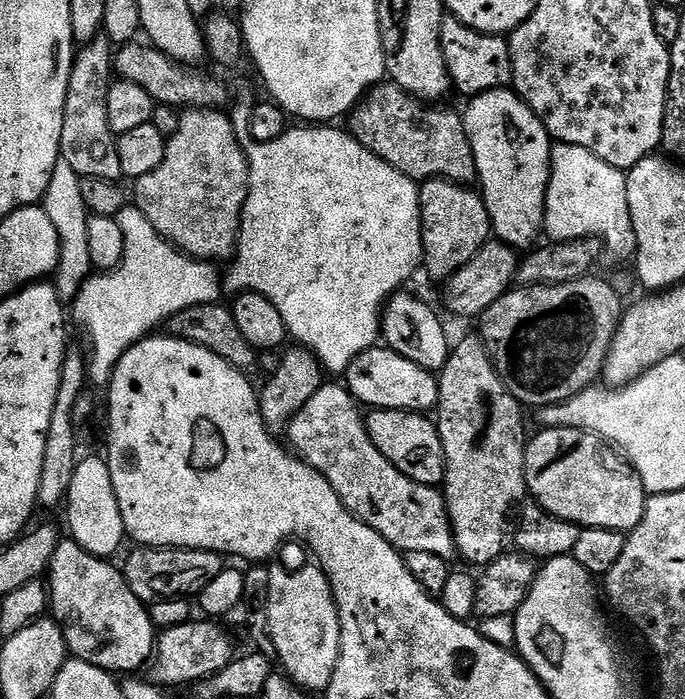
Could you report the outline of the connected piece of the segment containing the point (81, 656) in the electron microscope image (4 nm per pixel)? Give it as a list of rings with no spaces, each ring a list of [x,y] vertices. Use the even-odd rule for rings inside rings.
[[[71,538],[61,539],[52,565],[46,573],[50,593],[50,616],[62,630],[69,653],[77,660],[85,660],[104,672],[136,674],[140,667],[151,661],[156,651],[158,630],[152,625],[151,611],[138,599],[134,590],[124,581],[123,571],[107,559],[92,556]]]

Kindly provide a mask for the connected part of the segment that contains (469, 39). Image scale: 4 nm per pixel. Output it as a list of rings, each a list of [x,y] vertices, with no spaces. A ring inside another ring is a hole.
[[[445,15],[440,31],[440,48],[448,67],[452,88],[460,91],[464,98],[493,92],[496,88],[508,88],[512,82],[512,55],[508,40],[500,34],[476,32],[466,26],[457,16]]]

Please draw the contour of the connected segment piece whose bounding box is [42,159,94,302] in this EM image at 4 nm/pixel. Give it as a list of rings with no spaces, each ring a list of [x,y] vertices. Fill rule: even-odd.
[[[60,159],[50,178],[50,186],[46,186],[42,201],[46,214],[50,214],[50,222],[54,222],[60,235],[60,261],[54,273],[54,287],[64,302],[75,300],[82,286],[94,272],[90,262],[90,245],[86,231],[90,213],[86,202],[82,202],[81,179],[77,172],[70,170],[65,160]]]

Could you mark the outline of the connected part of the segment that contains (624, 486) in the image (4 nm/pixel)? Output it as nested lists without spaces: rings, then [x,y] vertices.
[[[558,427],[540,430],[525,445],[526,476],[529,495],[552,516],[578,524],[582,528],[616,529],[628,533],[638,526],[647,504],[647,493],[639,474],[613,447],[592,432],[577,428]]]

